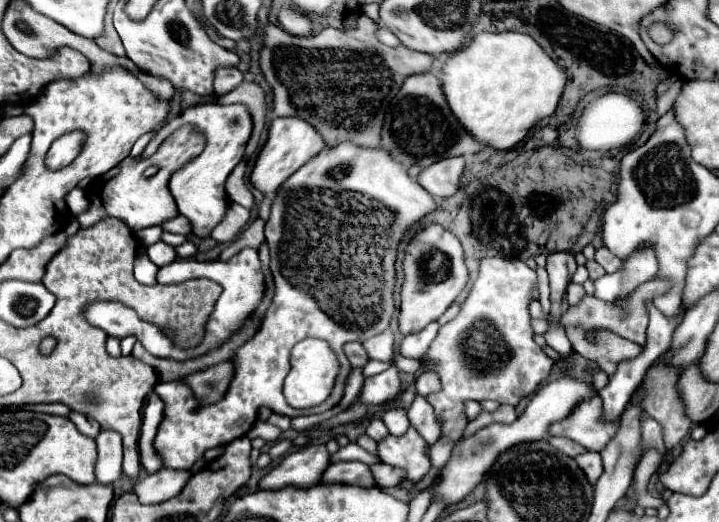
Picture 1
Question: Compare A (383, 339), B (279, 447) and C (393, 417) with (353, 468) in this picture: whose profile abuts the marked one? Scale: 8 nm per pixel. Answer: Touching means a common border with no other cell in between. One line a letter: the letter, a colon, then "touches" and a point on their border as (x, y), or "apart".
A: apart
B: apart
C: apart

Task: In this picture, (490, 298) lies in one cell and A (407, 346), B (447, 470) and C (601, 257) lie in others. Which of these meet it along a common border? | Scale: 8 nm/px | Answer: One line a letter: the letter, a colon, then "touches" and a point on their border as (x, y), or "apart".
A: touches (430, 343)
B: touches (535, 391)
C: apart

